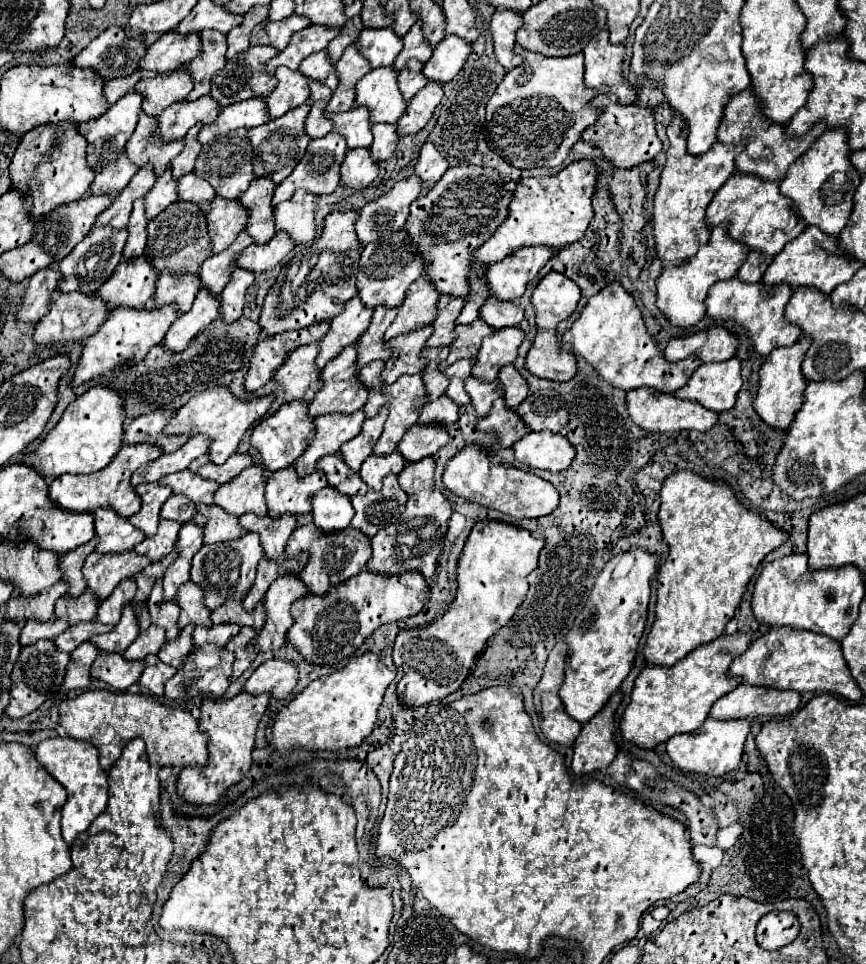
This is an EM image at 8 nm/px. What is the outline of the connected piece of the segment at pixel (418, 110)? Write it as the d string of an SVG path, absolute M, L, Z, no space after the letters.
M428 82L408 102L406 112L402 114L402 118L396 124L396 132L400 136L408 136L408 134L416 134L418 130L422 130L426 126L426 122L432 118L432 112L440 100L442 100L442 86Z

